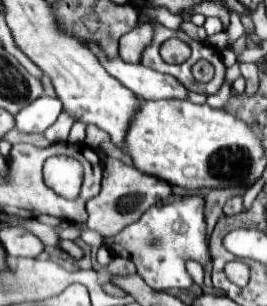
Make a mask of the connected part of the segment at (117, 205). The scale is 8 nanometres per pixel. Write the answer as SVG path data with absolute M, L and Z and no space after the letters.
M105 159L103 167L103 185L101 193L95 199L87 201L87 227L97 231L101 237L111 237L123 227L135 223L151 205L167 201L171 195L171 185L137 171L135 167L125 165L119 159Z

